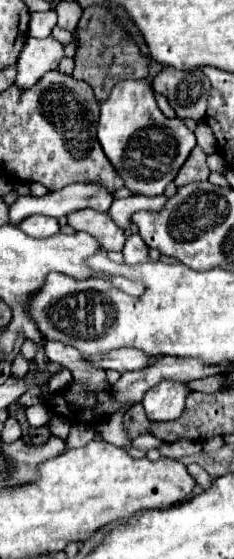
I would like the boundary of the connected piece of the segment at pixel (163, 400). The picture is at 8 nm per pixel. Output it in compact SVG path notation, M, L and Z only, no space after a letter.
M168 380L150 388L150 392L146 392L142 400L148 420L150 422L176 420L184 410L184 400L188 392L190 392L188 384L174 384Z

